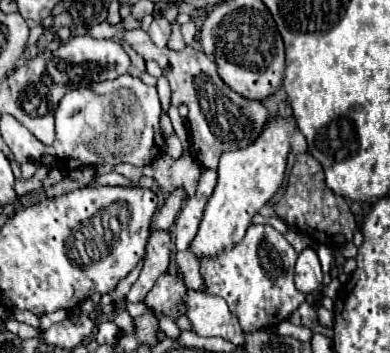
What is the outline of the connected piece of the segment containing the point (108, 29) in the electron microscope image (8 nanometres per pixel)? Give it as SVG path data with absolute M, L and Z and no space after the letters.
M99 23L99 25L93 25L91 29L87 29L87 33L91 37L97 37L97 39L113 39L117 29L121 27L113 27L113 25L107 25L107 23Z

